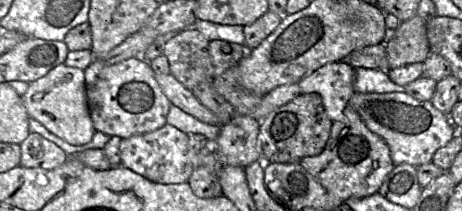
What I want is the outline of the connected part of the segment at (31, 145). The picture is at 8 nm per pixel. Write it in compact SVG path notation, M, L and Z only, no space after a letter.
M30 133L20 143L20 166L53 169L65 163L69 156L57 145L39 134Z

